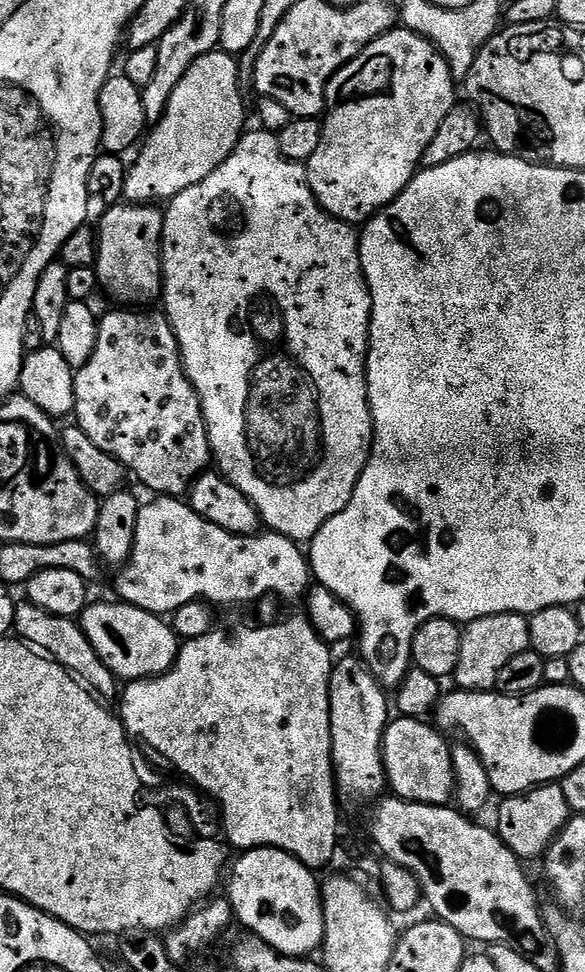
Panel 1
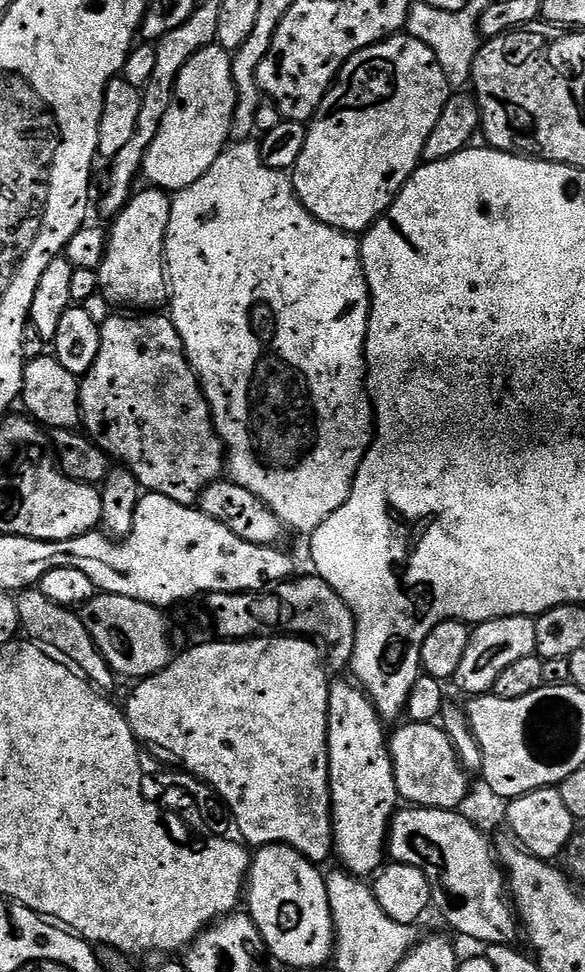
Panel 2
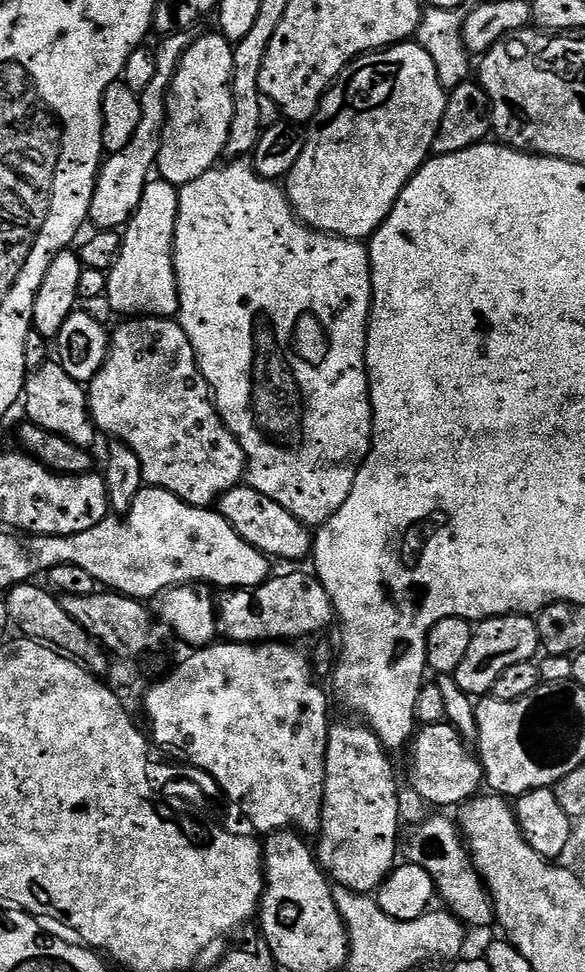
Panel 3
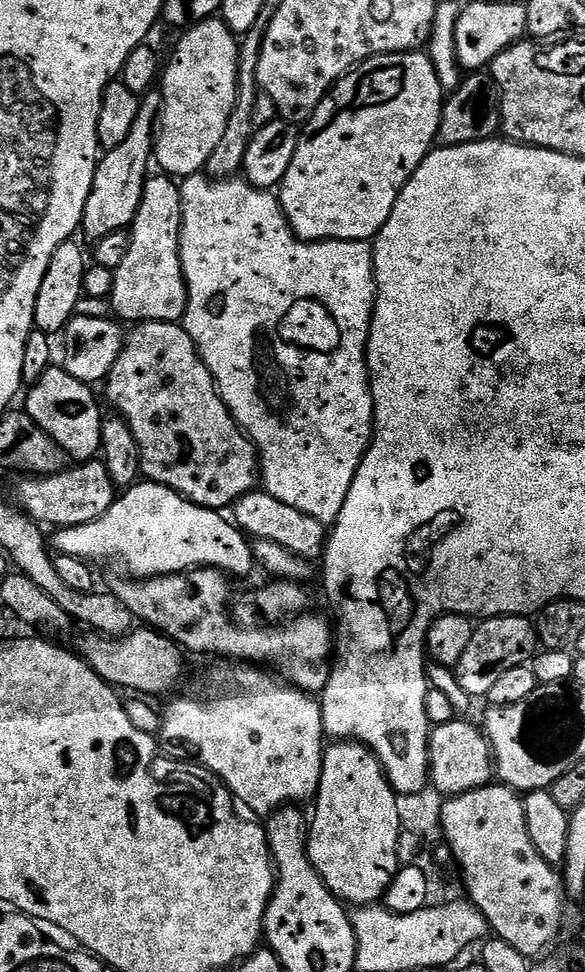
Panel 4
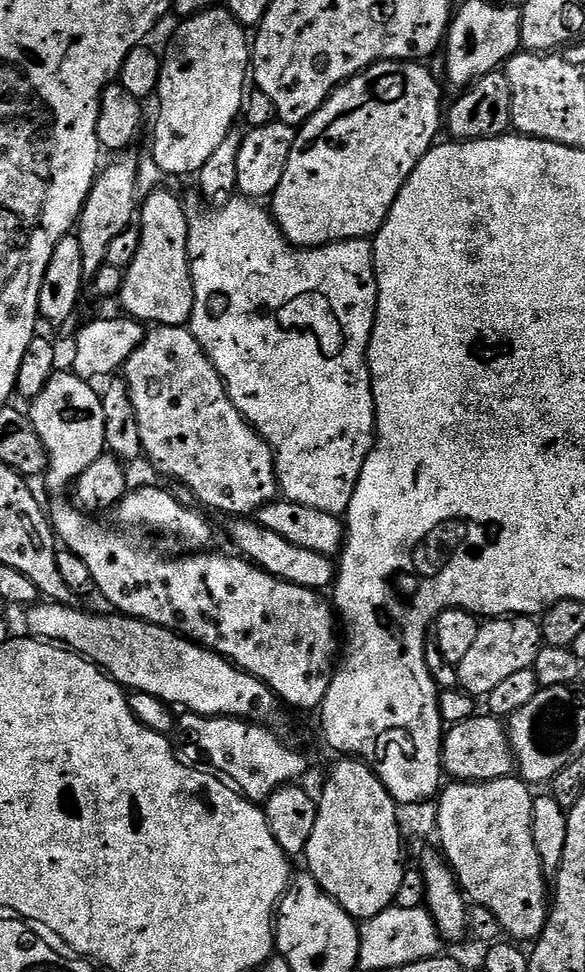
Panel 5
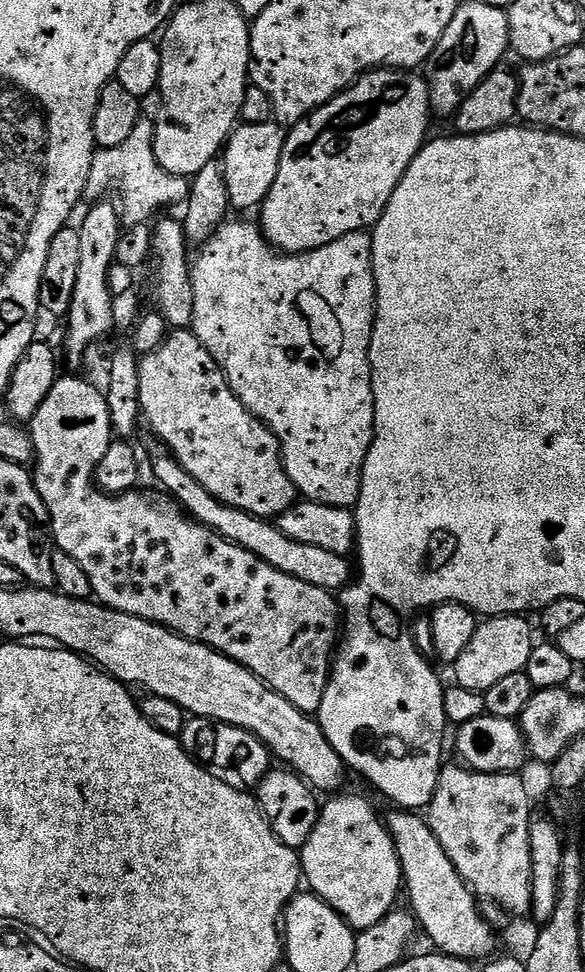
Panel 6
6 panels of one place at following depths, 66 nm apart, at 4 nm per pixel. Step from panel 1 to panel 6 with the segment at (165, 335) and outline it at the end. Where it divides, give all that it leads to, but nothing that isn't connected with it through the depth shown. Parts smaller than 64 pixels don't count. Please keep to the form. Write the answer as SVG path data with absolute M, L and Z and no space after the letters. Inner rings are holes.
M191 330L173 331L164 337L164 340L154 351L141 359L140 373L138 374L138 390L140 391L142 420L145 425L148 423L152 427L151 435L171 452L172 457L186 470L186 474L190 474L190 478L198 481L214 498L218 498L226 506L234 506L238 510L246 510L250 514L265 518L280 516L286 510L290 510L293 504L297 503L298 493L296 487L292 485L290 478L284 473L284 463L280 457L280 443L278 442L278 438L258 417L250 414L246 410L246 406L242 406L242 402L234 394L234 390L230 390L228 379L224 377L224 372L221 370L220 364L214 362L214 358L210 358L210 354L202 346L202 342L198 342L195 332Z

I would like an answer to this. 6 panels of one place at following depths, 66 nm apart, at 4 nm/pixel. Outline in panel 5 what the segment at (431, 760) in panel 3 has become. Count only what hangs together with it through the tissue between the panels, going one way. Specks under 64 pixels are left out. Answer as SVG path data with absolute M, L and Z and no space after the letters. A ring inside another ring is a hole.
M473 714L469 720L451 725L442 737L442 768L453 781L471 782L473 780L497 780L513 775L516 758L512 754L512 743L508 740L508 729L497 717L487 714Z

